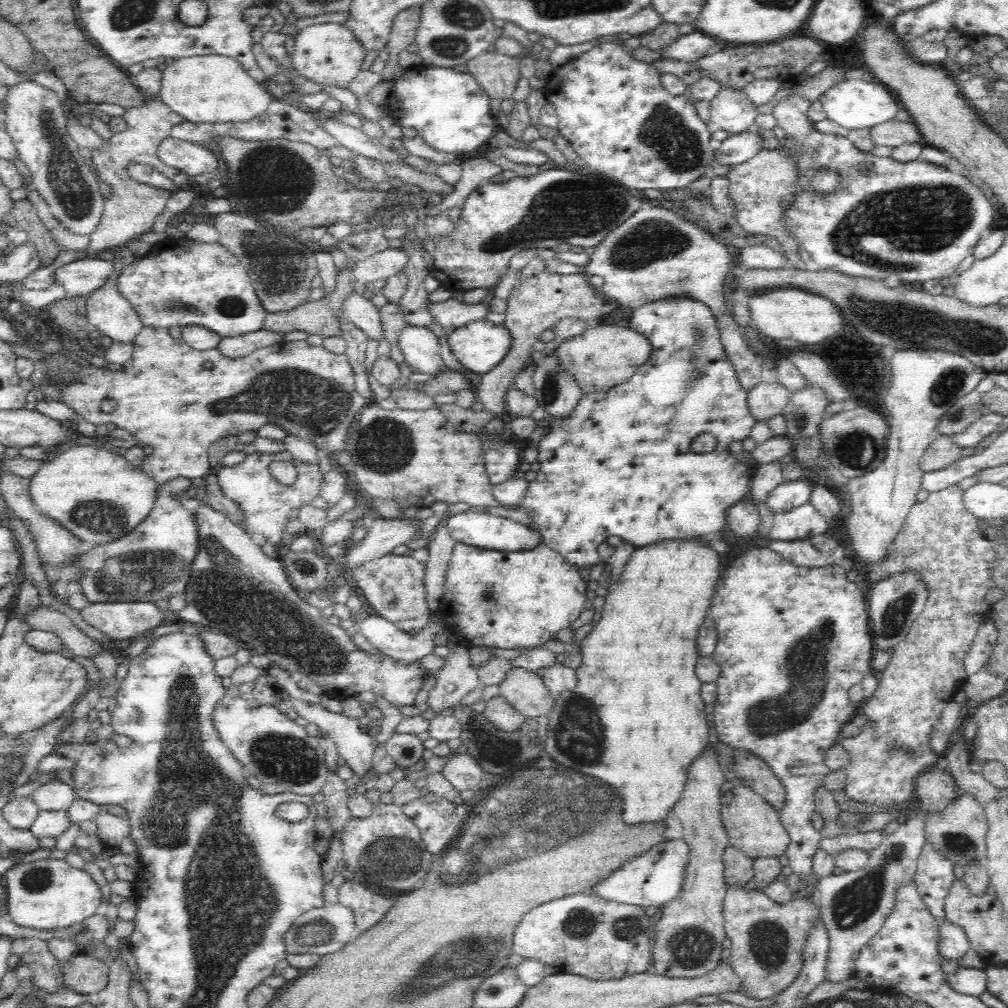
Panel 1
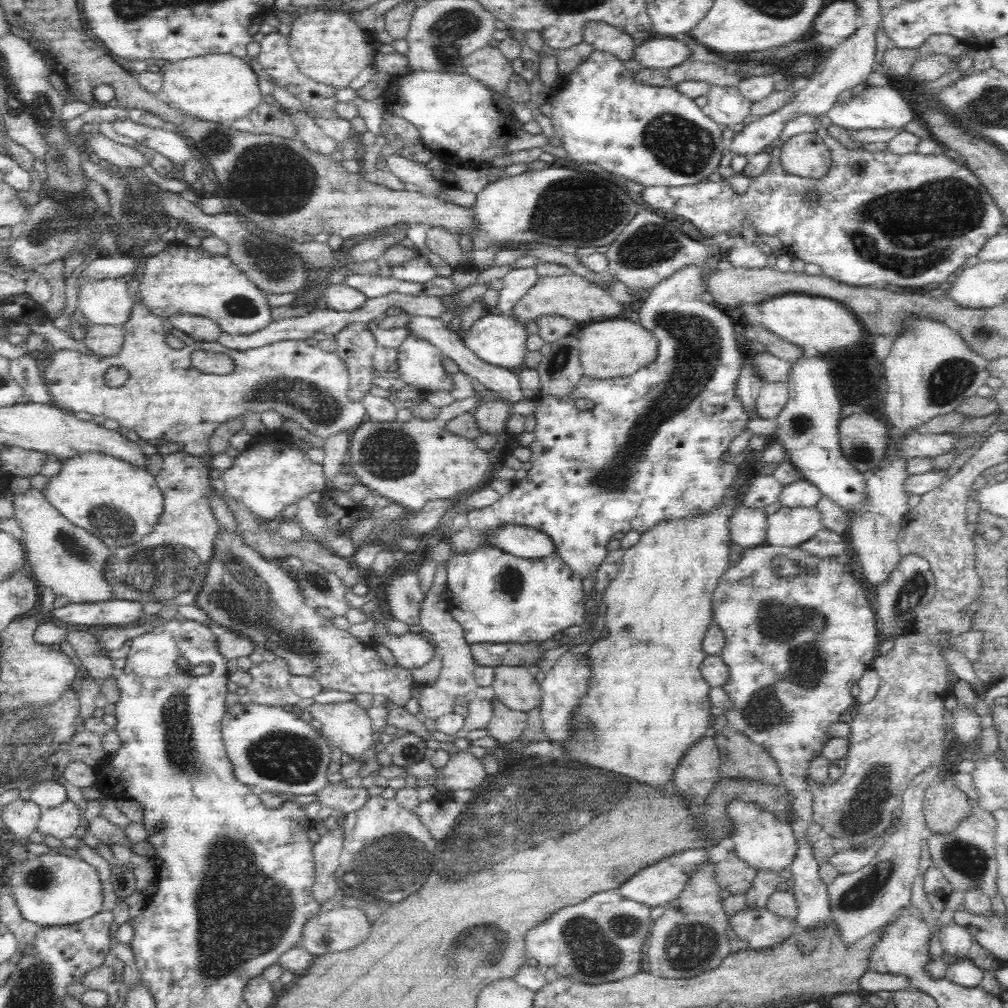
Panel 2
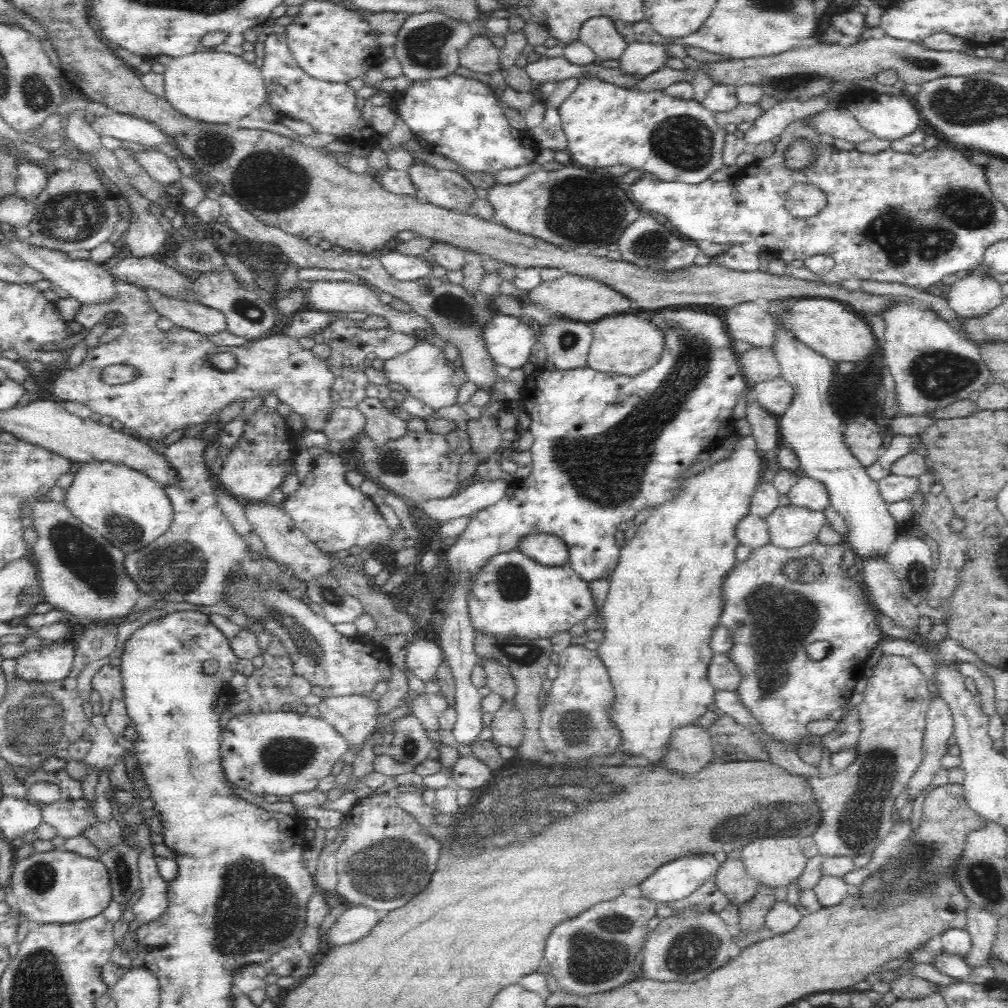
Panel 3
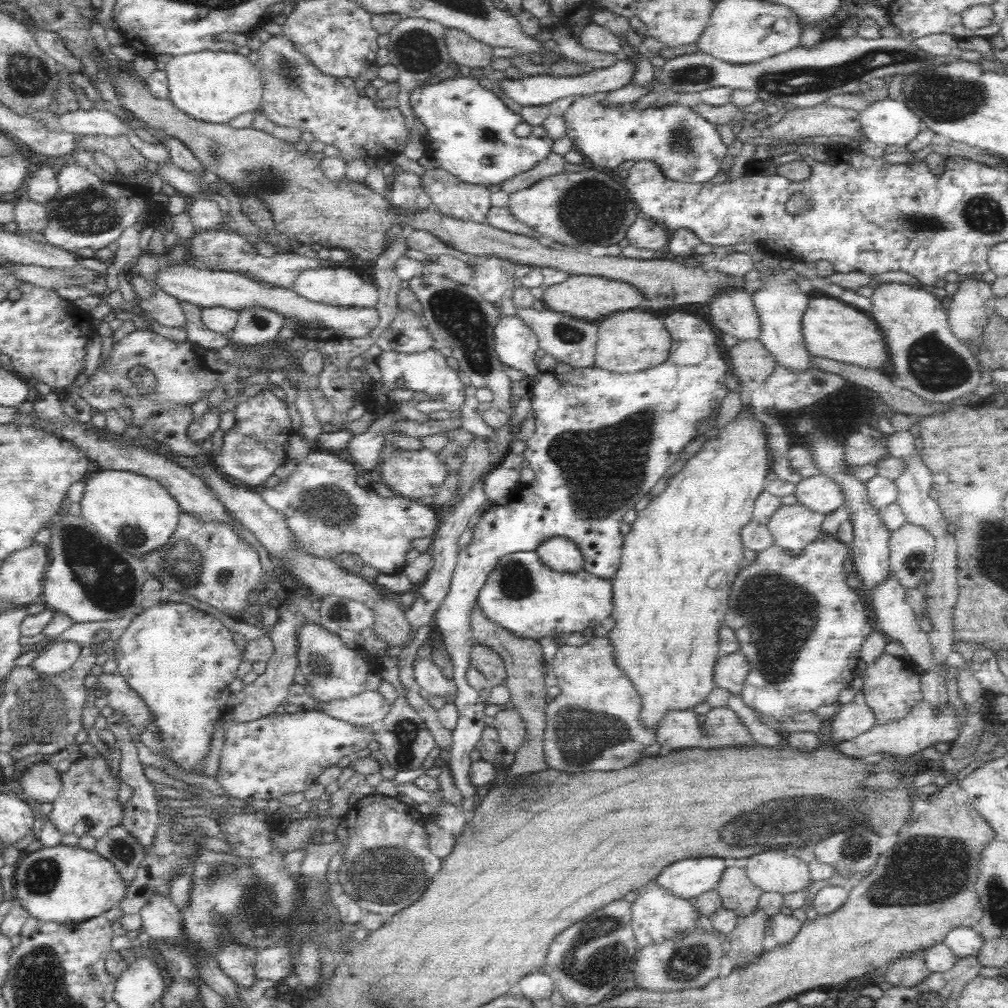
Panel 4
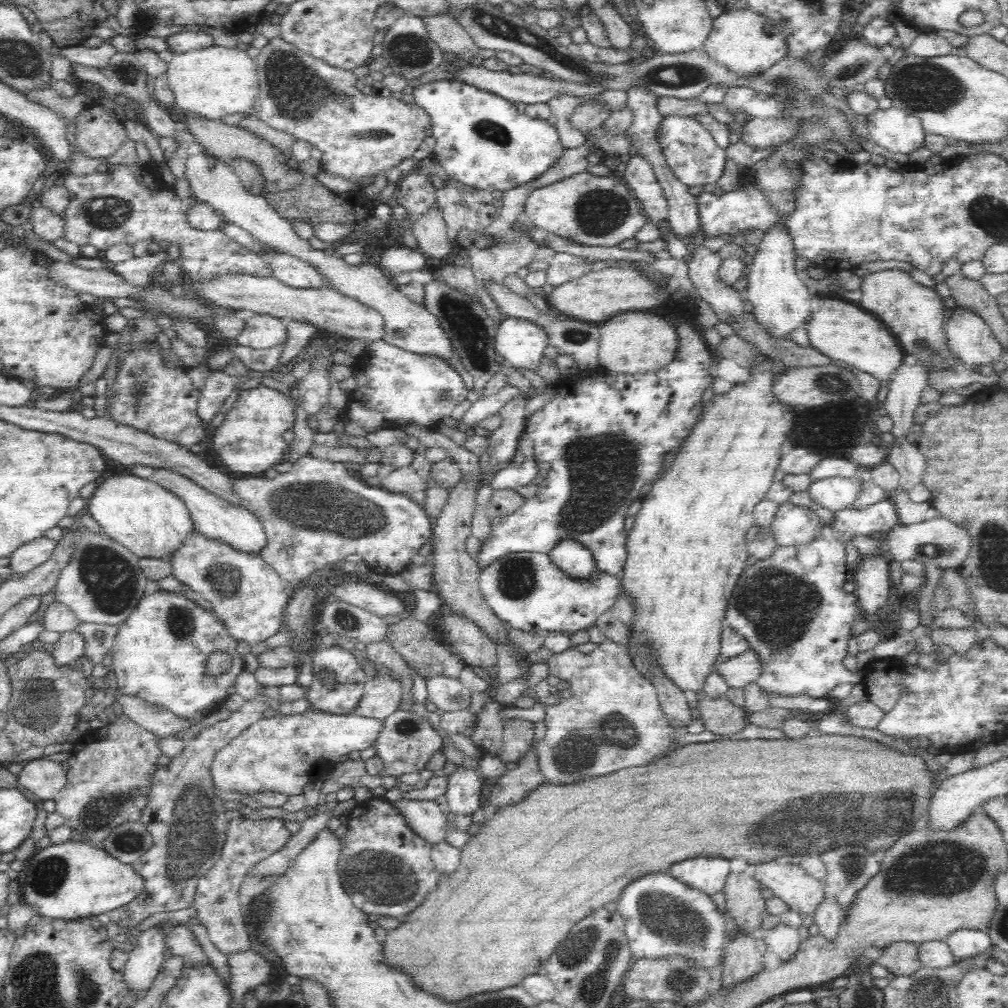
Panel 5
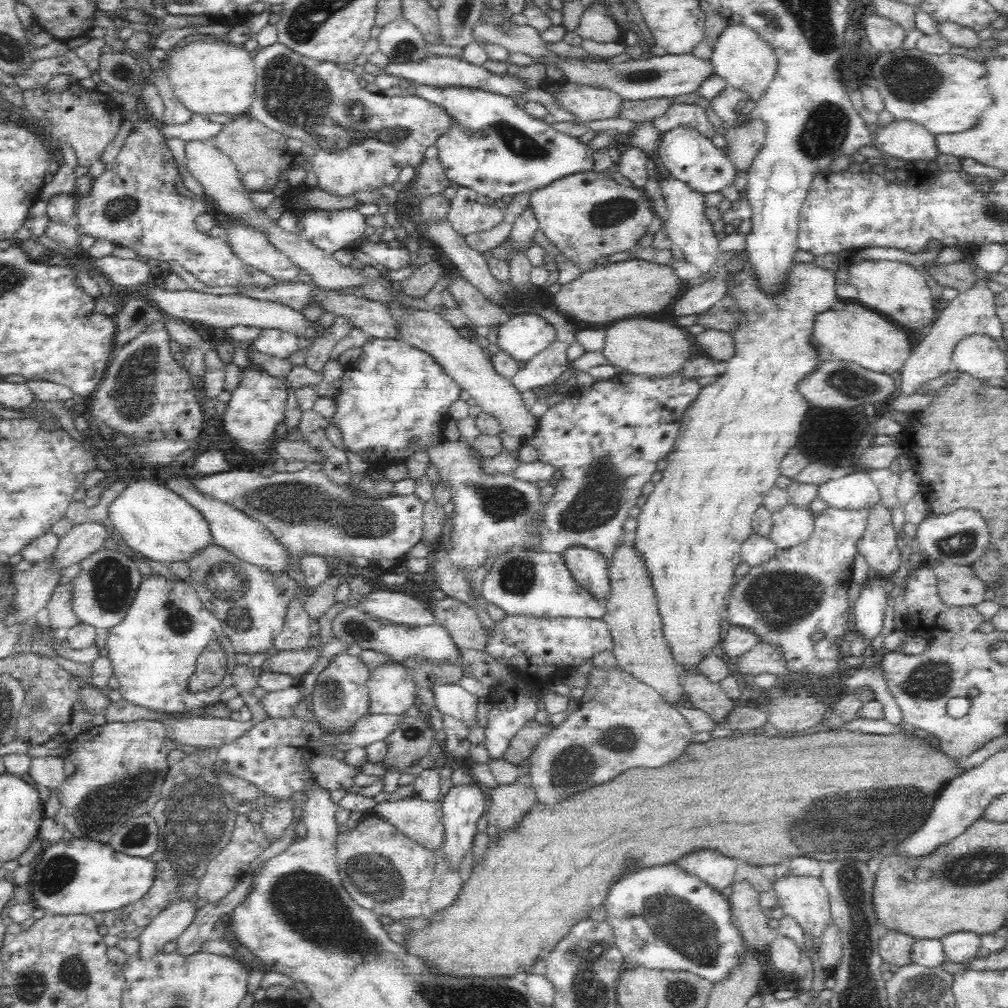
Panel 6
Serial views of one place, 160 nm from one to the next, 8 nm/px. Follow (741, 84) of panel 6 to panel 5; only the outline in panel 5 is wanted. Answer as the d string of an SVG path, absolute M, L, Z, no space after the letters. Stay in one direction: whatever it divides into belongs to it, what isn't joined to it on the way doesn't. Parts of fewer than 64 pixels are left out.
M728 10L713 20L712 30L703 49L714 63L726 67L742 81L749 81L786 56L786 39L782 38L782 31L762 15L752 10Z

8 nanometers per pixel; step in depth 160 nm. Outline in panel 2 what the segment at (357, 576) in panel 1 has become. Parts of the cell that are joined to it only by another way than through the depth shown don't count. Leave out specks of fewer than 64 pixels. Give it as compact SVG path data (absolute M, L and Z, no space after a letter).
M416 573L396 574L388 580L386 600L394 619L404 624L419 624L419 616L425 595L420 589Z

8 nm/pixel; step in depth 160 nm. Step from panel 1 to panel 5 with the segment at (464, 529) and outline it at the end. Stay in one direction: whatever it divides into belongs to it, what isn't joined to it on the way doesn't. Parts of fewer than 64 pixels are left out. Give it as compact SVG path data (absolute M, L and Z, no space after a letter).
M572 539L560 541L549 555L552 562L573 579L588 580L600 571L594 555L583 544Z

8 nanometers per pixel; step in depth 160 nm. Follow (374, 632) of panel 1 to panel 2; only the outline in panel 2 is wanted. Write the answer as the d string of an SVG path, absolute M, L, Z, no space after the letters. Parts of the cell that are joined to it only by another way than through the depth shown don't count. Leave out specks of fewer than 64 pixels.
M375 622L375 634L387 648L393 652L400 667L412 671L424 667L435 654L435 646L429 639L421 637L421 633L407 631L404 635L388 635L386 622Z

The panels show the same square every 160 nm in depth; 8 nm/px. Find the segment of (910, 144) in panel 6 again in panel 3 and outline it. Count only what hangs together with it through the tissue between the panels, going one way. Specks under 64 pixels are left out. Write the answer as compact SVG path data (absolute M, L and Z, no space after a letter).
M860 88L854 91L850 89L842 96L842 107L849 108L862 128L865 128L870 136L882 138L882 140L897 141L918 131L920 120L919 111L910 97L895 96L888 93L877 93L871 89Z

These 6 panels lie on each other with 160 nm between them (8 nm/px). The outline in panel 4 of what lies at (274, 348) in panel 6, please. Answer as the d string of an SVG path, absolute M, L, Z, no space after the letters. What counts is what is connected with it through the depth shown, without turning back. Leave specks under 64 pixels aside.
M262 307L240 311L236 328L230 335L231 343L245 349L273 345L286 320L281 314Z

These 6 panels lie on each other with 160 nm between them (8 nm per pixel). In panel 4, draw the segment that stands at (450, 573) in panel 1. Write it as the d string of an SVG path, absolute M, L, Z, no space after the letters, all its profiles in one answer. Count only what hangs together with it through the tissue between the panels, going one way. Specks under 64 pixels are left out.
M536 551L508 553L502 557L494 570L488 574L478 592L477 603L484 614L494 619L500 626L523 639L556 638L568 639L571 634L581 633L588 627L594 627L611 614L613 609L613 586L610 578L599 578L584 570L575 573L563 573L546 566Z

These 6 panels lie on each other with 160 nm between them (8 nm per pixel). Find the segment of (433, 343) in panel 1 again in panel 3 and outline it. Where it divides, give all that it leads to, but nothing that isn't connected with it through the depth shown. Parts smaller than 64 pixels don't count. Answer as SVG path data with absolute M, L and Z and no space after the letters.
M420 341L414 350L384 361L382 370L387 380L398 382L400 386L407 389L412 398L424 402L426 406L429 406L434 411L438 410L438 408L458 404L456 398L458 398L458 391L462 384L454 373L454 368L453 363L446 360L440 348L436 348L436 346L428 344L428 342Z

